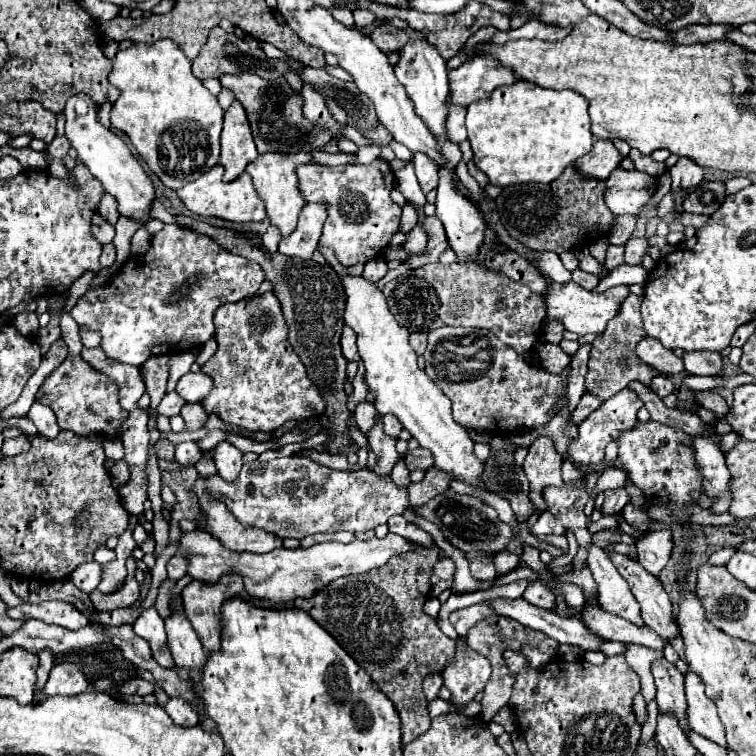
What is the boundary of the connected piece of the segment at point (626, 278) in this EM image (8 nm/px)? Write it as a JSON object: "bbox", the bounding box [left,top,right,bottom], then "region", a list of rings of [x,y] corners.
{"bbox":[591,264,649,294],"region":[[[621,264],[615,270],[611,270],[605,278],[601,278],[601,282],[591,290],[593,294],[605,292],[611,286],[619,286],[619,284],[645,284],[647,282],[649,272],[639,264],[639,266],[629,266],[629,264]]]}

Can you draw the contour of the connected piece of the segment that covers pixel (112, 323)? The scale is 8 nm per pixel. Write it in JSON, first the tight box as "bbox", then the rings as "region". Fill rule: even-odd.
{"bbox":[70,224,265,366],"region":[[[165,224],[163,230],[151,238],[147,252],[139,256],[139,268],[121,268],[121,272],[111,278],[107,286],[89,290],[85,296],[81,296],[70,314],[79,327],[101,333],[101,347],[109,358],[123,364],[141,366],[149,356],[185,352],[207,342],[215,334],[215,310],[227,302],[239,302],[241,298],[257,292],[263,280],[265,276],[259,264],[249,263],[249,260],[227,252],[205,234],[179,228],[177,224]],[[173,290],[181,290],[181,298],[177,302],[171,302]]]}

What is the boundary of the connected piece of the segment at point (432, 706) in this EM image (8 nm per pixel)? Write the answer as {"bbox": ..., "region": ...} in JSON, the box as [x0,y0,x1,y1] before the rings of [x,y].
{"bbox":[429,698,453,718],"region":[[[435,698],[435,700],[429,702],[429,716],[431,716],[431,718],[435,718],[435,716],[439,716],[439,714],[447,714],[447,712],[451,712],[451,710],[453,710],[453,706],[451,706],[449,702],[441,700],[441,698]]]}

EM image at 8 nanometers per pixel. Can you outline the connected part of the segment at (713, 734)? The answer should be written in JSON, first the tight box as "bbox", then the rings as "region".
{"bbox":[685,672,727,746],"region":[[[685,672],[685,696],[687,696],[685,716],[687,716],[689,728],[721,746],[727,746],[725,730],[717,716],[717,708],[707,698],[705,686],[703,686],[699,674]]]}

